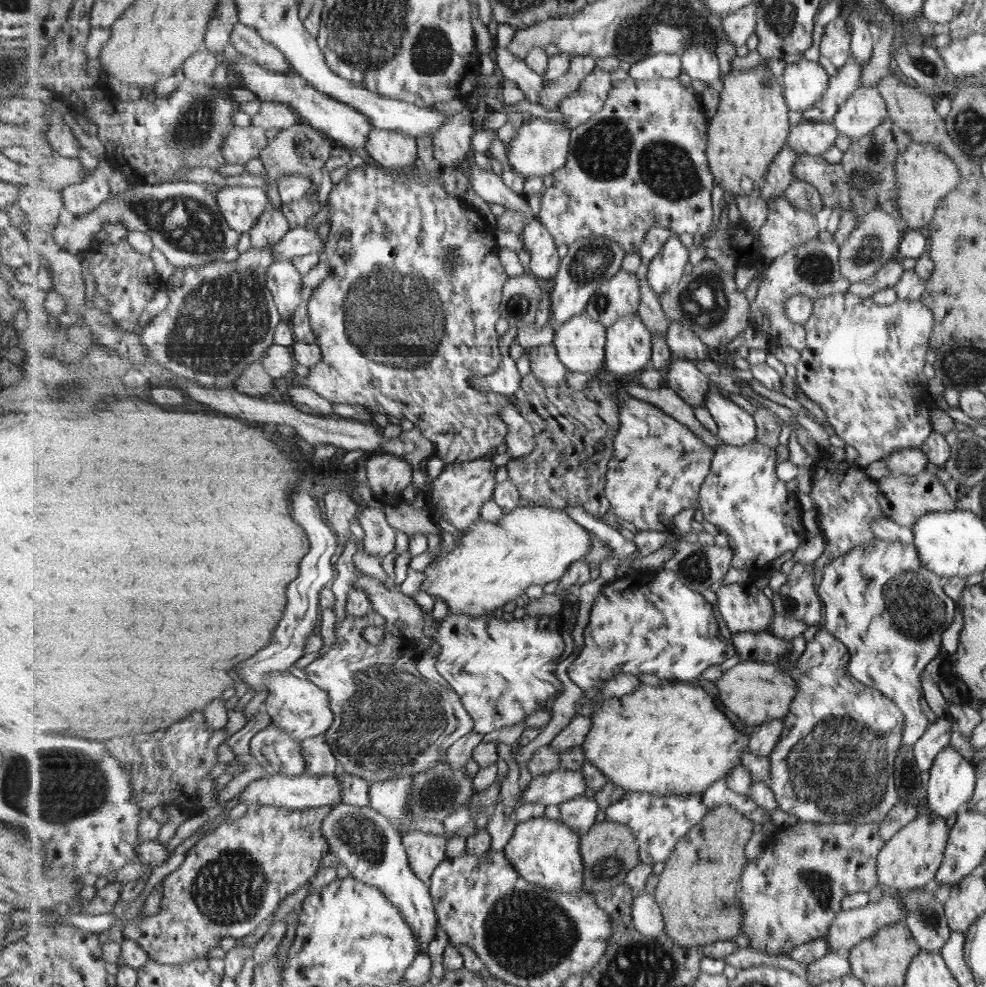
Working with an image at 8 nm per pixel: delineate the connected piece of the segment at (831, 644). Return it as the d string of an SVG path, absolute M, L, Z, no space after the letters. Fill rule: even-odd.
M824 628L816 631L815 636L808 641L806 651L800 656L795 666L788 664L790 655L786 655L777 661L778 667L782 671L787 671L798 682L798 691L792 702L790 713L785 718L784 736L781 737L780 743L777 744L772 755L769 756L771 779L767 783L773 789L779 809L790 815L797 816L800 821L820 824L855 823L856 825L871 826L873 822L882 822L881 818L885 818L885 814L897 804L897 794L893 790L893 761L900 745L901 735L903 734L905 716L900 711L899 706L892 700L889 700L888 697L873 687L863 684L848 672L848 663L851 659L852 653L848 645L841 642L832 632Z

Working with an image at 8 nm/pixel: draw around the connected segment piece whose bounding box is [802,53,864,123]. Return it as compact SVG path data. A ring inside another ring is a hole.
M850 53L847 64L841 66L835 76L829 76L829 88L824 92L824 97L802 114L802 120L832 122L843 104L860 88L863 67Z

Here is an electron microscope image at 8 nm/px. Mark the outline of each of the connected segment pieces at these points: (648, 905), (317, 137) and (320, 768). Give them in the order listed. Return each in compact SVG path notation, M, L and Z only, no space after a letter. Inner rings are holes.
M645 893L634 898L633 922L637 931L645 936L662 936L666 934L665 920L663 920L662 908L656 901L656 895Z
M300 121L297 125L280 131L271 139L267 148L260 154L260 159L267 166L273 182L285 175L306 175L313 181L318 169L323 168L331 158L331 152L333 152L333 144L329 137Z
M326 735L316 736L301 741L303 752L308 762L308 772L311 775L332 775L340 769L337 757L333 754Z

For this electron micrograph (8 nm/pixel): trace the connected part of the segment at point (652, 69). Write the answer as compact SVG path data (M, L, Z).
M661 52L631 64L629 76L637 80L674 79L683 74L682 56Z

